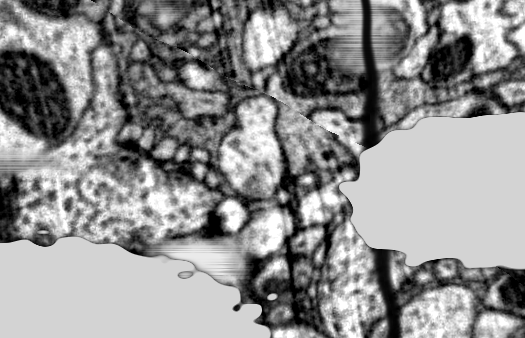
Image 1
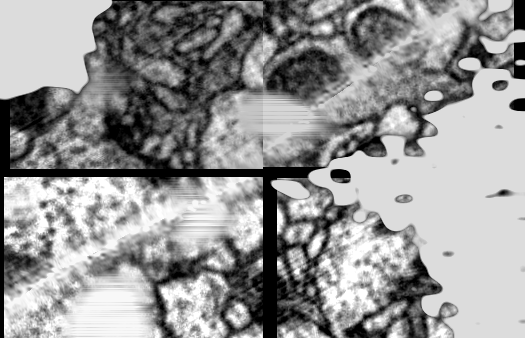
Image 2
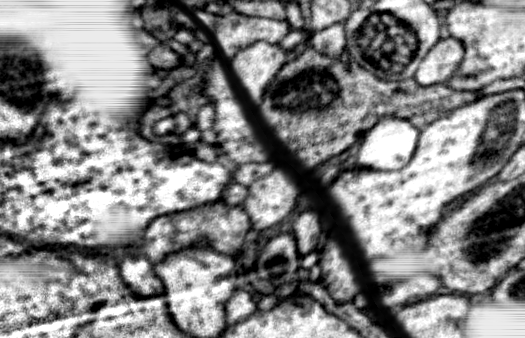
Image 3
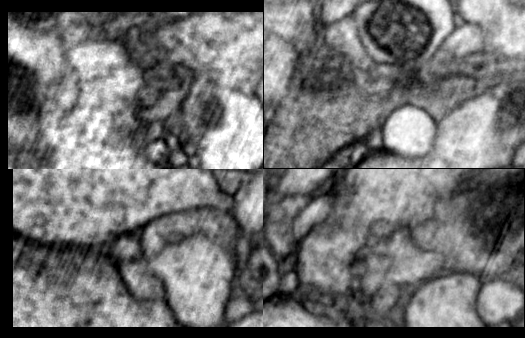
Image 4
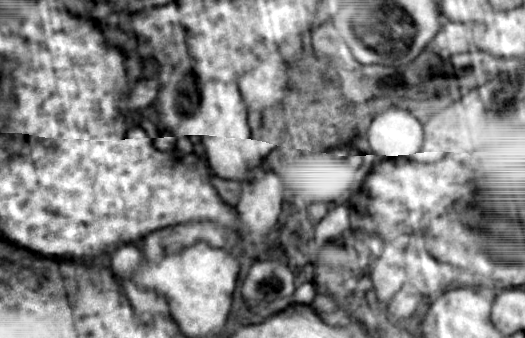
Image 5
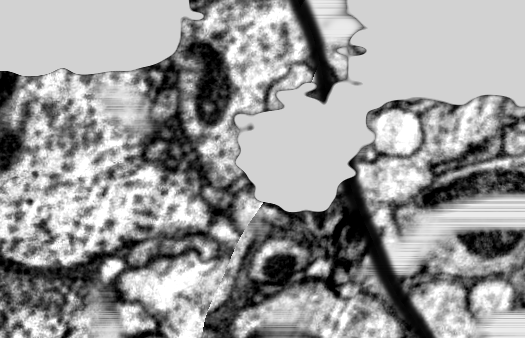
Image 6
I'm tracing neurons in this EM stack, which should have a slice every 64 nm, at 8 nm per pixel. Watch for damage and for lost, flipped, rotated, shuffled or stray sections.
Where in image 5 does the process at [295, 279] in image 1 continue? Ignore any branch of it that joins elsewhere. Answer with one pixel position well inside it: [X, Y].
[297, 233]

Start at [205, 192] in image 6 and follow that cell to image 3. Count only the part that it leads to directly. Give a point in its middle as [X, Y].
[247, 173]

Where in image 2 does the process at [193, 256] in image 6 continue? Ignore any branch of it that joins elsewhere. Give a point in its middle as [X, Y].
[193, 305]

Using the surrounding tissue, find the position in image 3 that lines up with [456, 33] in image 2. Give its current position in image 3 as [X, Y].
[449, 52]

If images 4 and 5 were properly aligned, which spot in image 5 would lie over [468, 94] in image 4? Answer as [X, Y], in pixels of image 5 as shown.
[453, 95]

